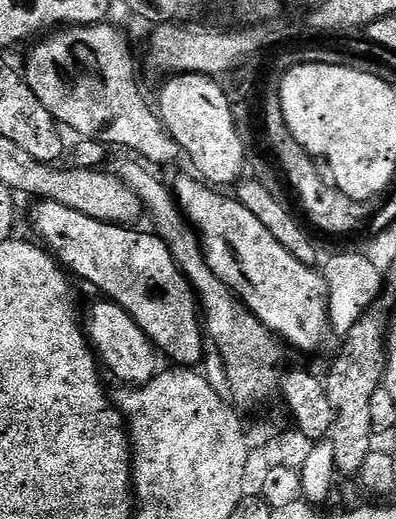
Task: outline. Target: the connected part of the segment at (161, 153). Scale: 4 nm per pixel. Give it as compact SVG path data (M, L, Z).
M111 25L73 26L48 33L30 47L25 81L60 127L68 126L83 138L124 146L124 151L156 162L151 163L156 167L167 166L181 158L179 145L139 87L126 36Z

